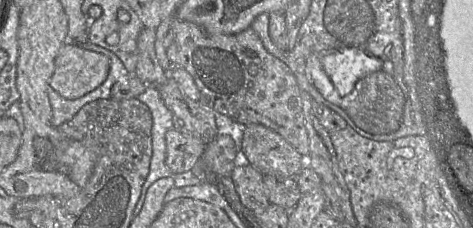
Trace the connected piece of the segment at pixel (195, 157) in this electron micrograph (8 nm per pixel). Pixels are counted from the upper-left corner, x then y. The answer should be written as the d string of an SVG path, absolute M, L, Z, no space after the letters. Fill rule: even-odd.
M174 128L167 131L165 141L166 165L173 175L192 170L207 146L198 135Z

